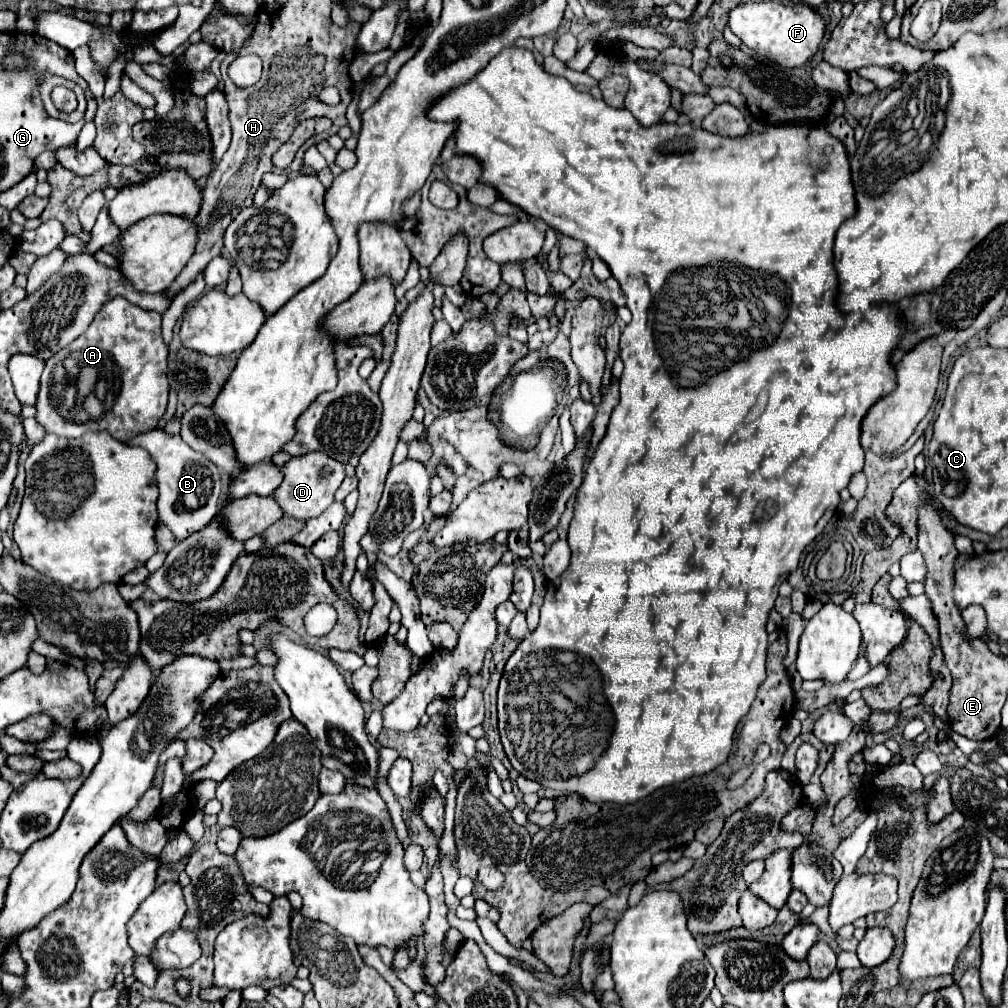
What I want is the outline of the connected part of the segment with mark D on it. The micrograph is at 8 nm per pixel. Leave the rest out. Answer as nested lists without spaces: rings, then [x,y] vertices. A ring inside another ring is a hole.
[[[307,452],[307,456],[295,456],[287,464],[283,464],[281,472],[283,482],[273,492],[273,498],[277,500],[285,516],[291,516],[295,520],[309,520],[331,506],[333,496],[345,478],[345,464],[323,452]]]

